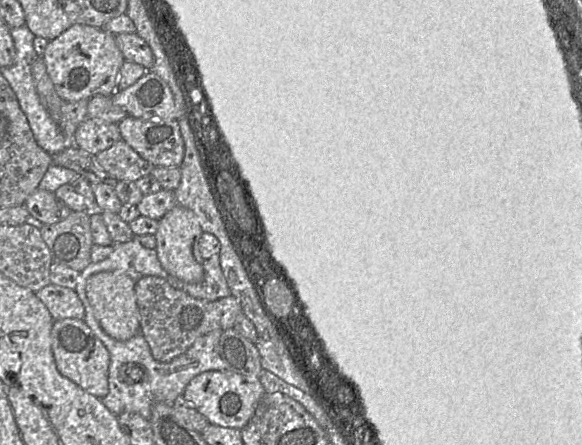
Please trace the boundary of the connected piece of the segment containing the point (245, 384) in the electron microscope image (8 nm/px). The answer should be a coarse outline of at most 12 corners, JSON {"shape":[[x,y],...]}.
{"shape":[[231,371],[192,378],[182,395],[209,424],[242,429],[265,390]]}

